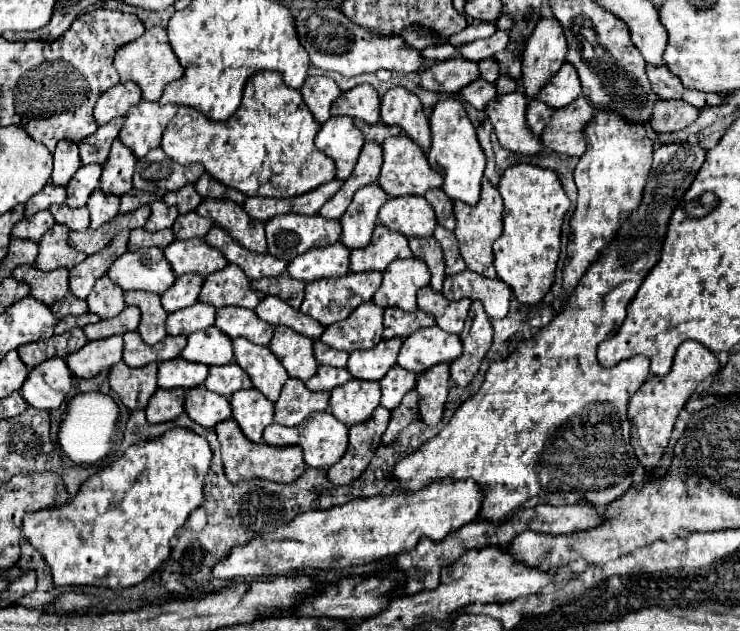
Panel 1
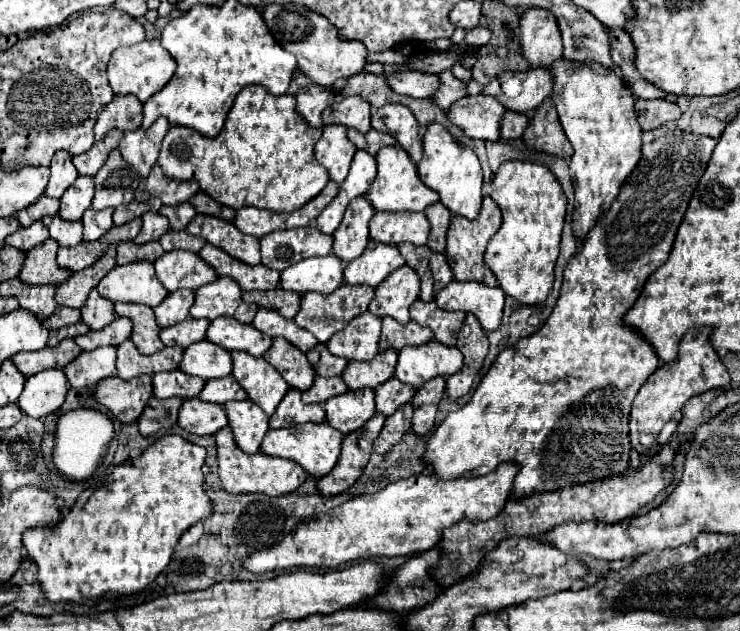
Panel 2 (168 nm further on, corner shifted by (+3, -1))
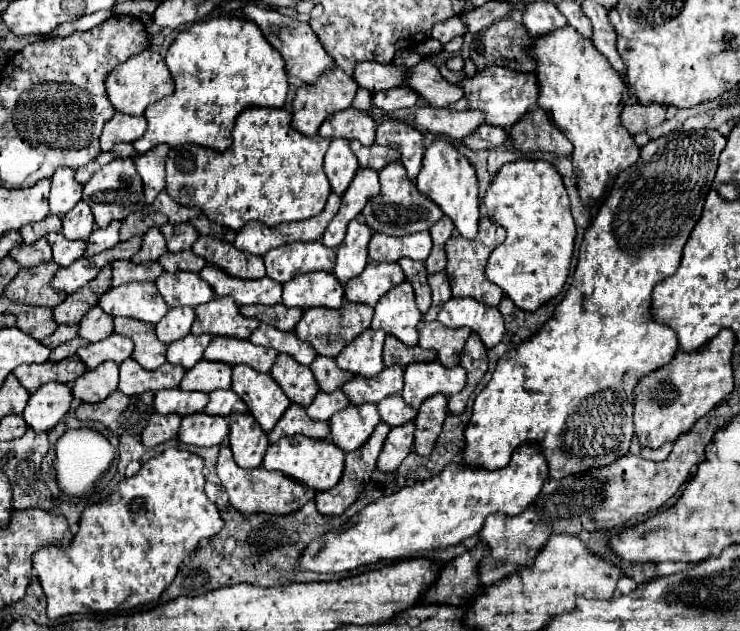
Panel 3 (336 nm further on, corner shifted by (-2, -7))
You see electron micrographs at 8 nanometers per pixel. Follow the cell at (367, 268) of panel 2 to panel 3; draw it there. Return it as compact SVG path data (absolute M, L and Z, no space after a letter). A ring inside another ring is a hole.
M370 260L362 274L358 274L356 278L344 284L346 300L376 306L380 296L386 294L392 286L400 284L402 280L404 280L404 274L398 262Z

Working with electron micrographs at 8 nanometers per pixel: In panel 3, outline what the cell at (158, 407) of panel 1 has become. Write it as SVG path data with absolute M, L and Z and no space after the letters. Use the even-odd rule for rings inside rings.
M154 412L146 428L142 430L142 444L146 448L154 448L160 442L166 442L170 438L176 438L180 428L180 416L178 414L158 414Z

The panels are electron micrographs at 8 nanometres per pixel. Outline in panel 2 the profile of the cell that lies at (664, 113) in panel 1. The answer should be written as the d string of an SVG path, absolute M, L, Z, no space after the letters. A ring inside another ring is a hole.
M659 98L659 100L635 100L635 112L637 122L643 130L659 128L661 124L669 120L677 120L681 116L681 110L675 102Z

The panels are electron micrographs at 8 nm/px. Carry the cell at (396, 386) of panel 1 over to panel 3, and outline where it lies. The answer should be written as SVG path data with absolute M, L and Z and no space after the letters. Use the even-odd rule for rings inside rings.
M394 394L394 396L386 396L380 404L378 404L378 410L380 410L380 418L382 422L390 424L390 426L400 426L400 424L406 424L410 420L416 418L416 408L414 406L408 406L400 394Z

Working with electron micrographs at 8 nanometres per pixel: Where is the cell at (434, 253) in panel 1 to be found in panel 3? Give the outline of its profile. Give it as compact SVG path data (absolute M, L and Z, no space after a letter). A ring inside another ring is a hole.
M400 258L398 264L402 266L404 274L406 274L406 280L414 286L414 292L416 292L416 304L418 304L418 310L422 314L428 312L430 304L432 304L432 298L430 298L430 286L428 286L428 272L426 272L426 264L424 262L418 262L418 260L410 260L410 258Z

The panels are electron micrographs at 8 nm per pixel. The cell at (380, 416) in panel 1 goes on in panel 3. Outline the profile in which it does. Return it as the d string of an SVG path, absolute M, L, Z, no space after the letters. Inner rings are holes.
M380 422L362 448L346 454L344 474L340 482L332 490L316 492L314 502L320 514L340 516L358 498L364 484L370 480L372 470L376 468L378 454L382 450L382 444L388 432L390 432L390 426L386 426L386 422Z

